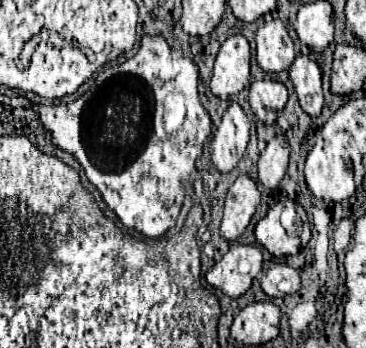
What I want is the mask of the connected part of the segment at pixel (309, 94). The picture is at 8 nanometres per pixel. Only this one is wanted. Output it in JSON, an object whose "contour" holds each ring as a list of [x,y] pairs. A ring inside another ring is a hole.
{"contour":[[[297,55],[289,69],[289,77],[293,81],[295,93],[303,111],[309,117],[319,117],[323,107],[323,89],[321,89],[321,69],[307,55]]]}

